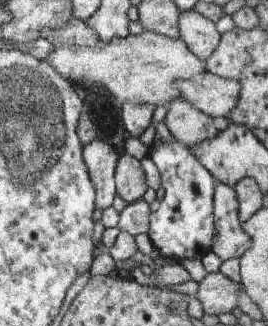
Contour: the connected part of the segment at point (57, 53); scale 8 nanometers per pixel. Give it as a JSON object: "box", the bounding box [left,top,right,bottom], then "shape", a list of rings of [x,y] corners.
{"box":[45,30,207,106],"shape":[[[150,30],[112,39],[108,44],[100,42],[93,47],[57,46],[45,61],[68,81],[76,82],[82,88],[102,84],[122,102],[152,103],[157,106],[180,98],[179,81],[207,73],[205,61],[200,60],[182,38],[172,38]]]}

